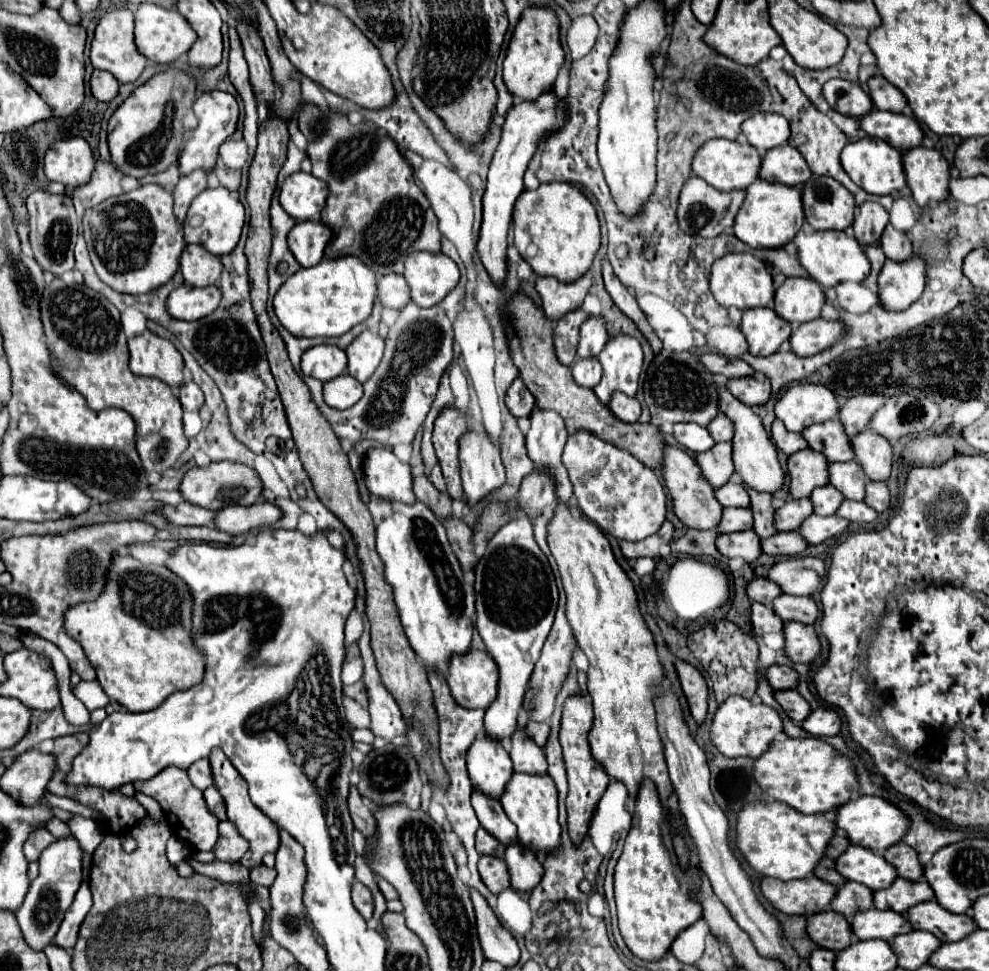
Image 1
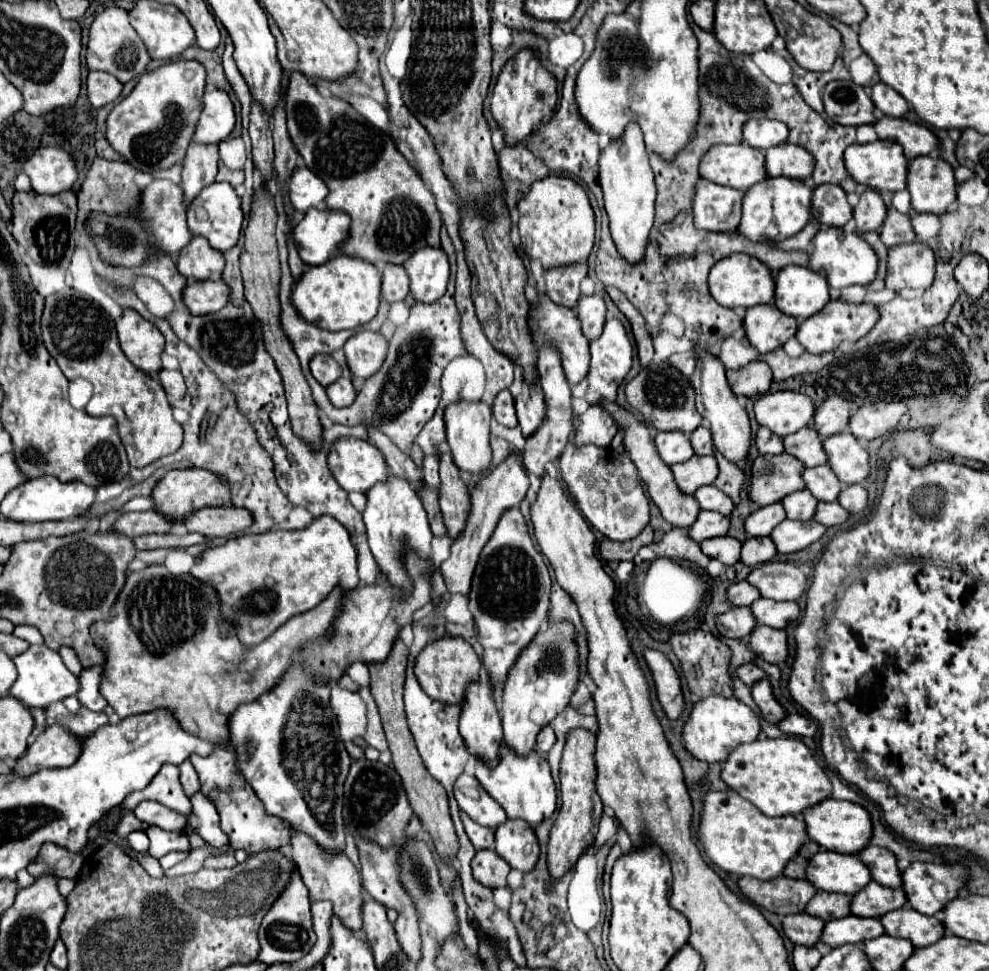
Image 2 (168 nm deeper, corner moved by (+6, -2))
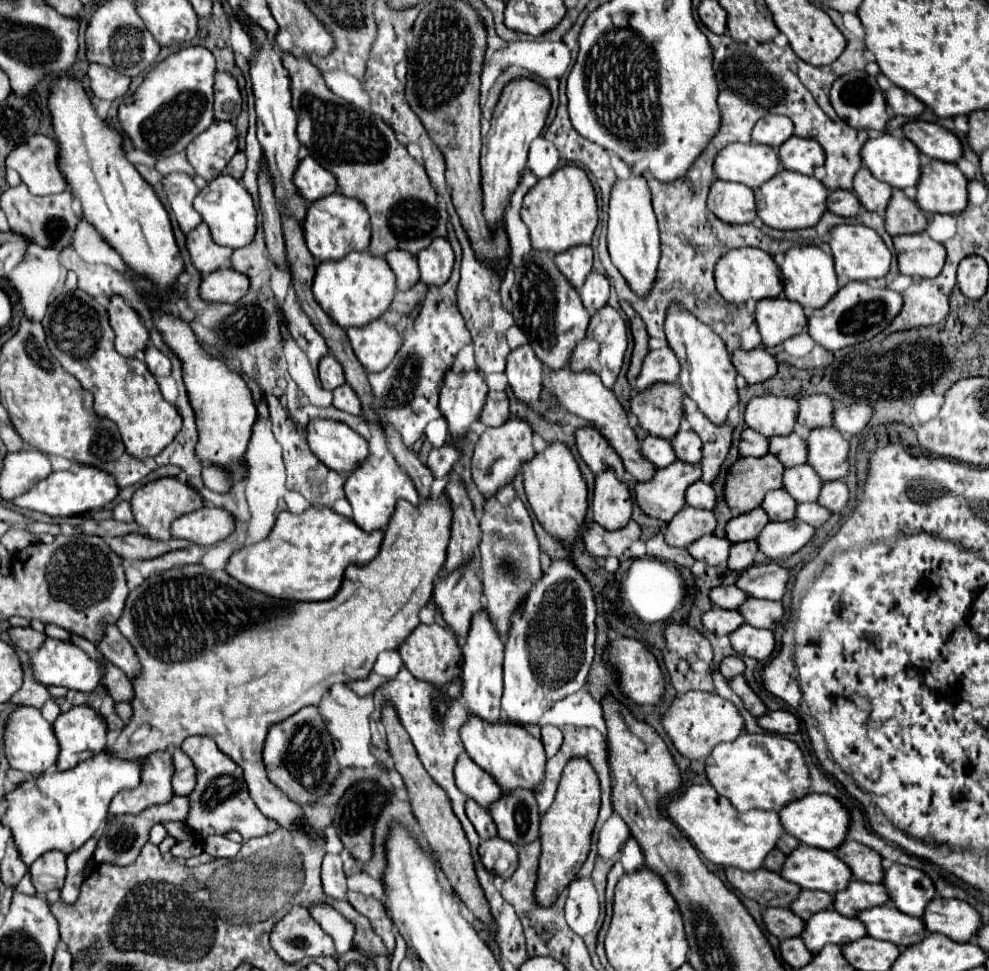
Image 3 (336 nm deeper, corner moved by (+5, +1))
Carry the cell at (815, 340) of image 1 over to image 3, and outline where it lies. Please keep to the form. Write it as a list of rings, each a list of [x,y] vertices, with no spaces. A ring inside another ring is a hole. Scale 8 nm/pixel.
[[[847,282],[835,298],[819,310],[813,310],[809,316],[809,334],[811,338],[825,346],[827,350],[841,350],[865,340],[871,340],[883,332],[903,308],[903,298],[899,292],[889,288],[873,288],[865,282]]]

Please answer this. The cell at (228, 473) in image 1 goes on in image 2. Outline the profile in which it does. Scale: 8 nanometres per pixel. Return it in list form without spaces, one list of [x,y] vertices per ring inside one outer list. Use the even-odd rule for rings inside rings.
[[[176,469],[168,471],[166,477],[154,487],[152,497],[156,501],[156,511],[170,515],[172,519],[182,521],[186,515],[192,511],[198,511],[202,507],[222,507],[222,505],[232,505],[230,503],[230,487],[228,483],[220,477],[214,475],[212,471],[206,469]]]

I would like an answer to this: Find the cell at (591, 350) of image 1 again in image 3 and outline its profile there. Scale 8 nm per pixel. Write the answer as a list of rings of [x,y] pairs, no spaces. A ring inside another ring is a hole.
[[[591,272],[583,286],[579,288],[579,296],[583,300],[583,306],[589,310],[589,314],[593,314],[595,310],[599,310],[601,306],[607,304],[607,298],[609,298],[609,280],[605,274],[599,274],[599,272]]]

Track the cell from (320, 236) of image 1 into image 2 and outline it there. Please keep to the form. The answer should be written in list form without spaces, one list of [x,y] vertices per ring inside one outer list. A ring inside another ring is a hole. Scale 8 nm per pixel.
[[[310,209],[294,225],[292,239],[306,265],[322,265],[338,255],[338,243],[348,237],[350,217],[330,209]]]

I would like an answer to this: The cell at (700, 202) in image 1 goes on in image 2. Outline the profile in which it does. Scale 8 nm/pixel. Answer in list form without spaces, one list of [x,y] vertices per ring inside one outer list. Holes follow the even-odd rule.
[[[700,179],[694,191],[694,225],[702,231],[736,231],[744,193]]]

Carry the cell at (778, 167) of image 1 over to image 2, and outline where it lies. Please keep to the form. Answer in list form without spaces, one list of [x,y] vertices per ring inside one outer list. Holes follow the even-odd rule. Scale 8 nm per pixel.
[[[780,143],[766,151],[766,173],[768,177],[790,177],[802,181],[804,177],[812,175],[814,159],[812,155],[790,143]]]

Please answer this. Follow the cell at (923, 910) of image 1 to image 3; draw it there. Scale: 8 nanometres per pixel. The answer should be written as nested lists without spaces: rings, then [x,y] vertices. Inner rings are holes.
[[[889,904],[863,910],[857,920],[861,920],[867,928],[867,936],[875,940],[893,942],[899,948],[917,944],[925,936],[925,928],[919,918],[907,916]]]

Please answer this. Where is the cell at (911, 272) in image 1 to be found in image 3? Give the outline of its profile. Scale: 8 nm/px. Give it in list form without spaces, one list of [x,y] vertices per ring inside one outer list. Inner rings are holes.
[[[927,232],[893,238],[901,274],[913,278],[935,278],[945,264],[945,248]]]

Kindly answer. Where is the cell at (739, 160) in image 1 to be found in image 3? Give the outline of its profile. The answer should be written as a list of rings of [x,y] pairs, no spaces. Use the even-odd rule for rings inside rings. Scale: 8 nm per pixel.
[[[729,144],[715,158],[715,174],[721,180],[741,182],[757,190],[761,184],[771,180],[779,168],[779,154],[771,146],[749,144]]]

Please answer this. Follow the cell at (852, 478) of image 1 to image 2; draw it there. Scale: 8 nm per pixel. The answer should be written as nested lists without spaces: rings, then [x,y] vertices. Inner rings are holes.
[[[828,465],[806,469],[802,473],[802,477],[806,481],[806,489],[818,501],[836,501],[842,491],[842,483],[838,483],[838,479],[834,479],[834,473],[830,471]]]

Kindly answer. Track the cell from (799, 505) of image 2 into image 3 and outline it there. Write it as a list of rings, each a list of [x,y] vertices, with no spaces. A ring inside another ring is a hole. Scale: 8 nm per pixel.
[[[771,490],[763,498],[761,508],[767,512],[771,522],[783,522],[783,520],[793,520],[795,518],[795,506],[797,502],[785,492],[785,490]]]

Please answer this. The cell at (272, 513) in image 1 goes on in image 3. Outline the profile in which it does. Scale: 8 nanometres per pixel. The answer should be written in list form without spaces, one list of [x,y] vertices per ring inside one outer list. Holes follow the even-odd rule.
[[[203,506],[175,520],[175,524],[171,526],[171,534],[173,538],[183,538],[197,546],[209,548],[225,540],[233,532],[233,528],[233,518],[223,508]]]

